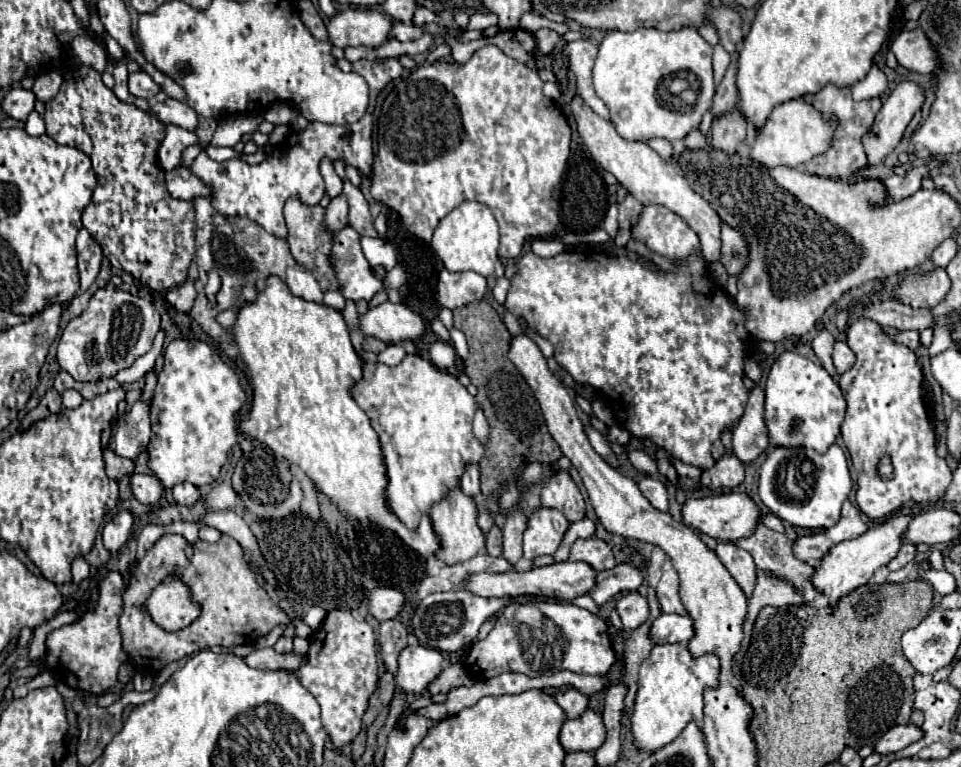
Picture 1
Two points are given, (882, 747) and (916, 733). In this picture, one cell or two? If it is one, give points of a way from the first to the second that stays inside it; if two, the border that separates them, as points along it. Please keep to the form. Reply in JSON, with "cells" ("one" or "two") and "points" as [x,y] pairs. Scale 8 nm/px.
{"cells":"one","points":[[894,744]]}

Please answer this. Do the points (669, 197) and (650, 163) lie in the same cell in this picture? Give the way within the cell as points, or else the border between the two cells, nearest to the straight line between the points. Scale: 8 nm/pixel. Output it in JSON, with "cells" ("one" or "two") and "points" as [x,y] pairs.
{"cells":"one","points":[[662,179]]}

